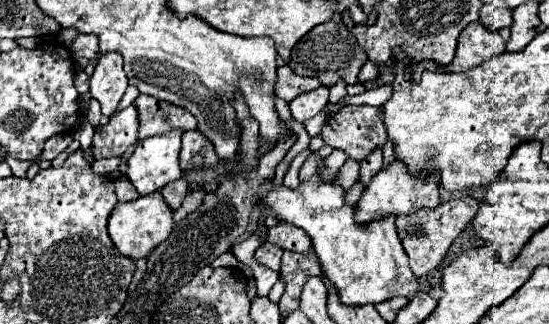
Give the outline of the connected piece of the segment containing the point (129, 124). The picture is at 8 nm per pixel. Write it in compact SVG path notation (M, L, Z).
M130 105L118 111L108 125L96 127L94 157L120 157L130 145L138 141L138 111Z

